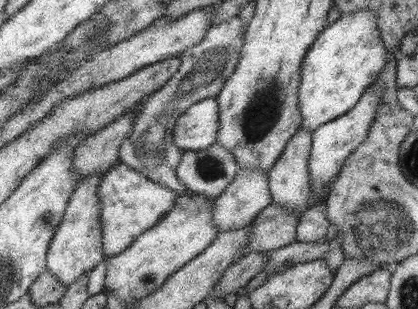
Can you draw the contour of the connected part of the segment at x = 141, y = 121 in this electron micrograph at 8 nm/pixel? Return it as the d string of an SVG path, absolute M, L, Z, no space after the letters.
M234 16L228 22L210 25L200 43L184 49L179 54L179 69L158 90L144 99L138 116L132 120L130 134L120 142L118 146L120 163L138 170L151 182L163 184L176 194L189 192L178 181L174 170L184 150L174 144L172 127L178 115L192 106L192 103L205 98L216 98L216 95L220 93L224 81L232 74L238 63L240 47L244 43L244 31L248 27L243 24L239 16Z

